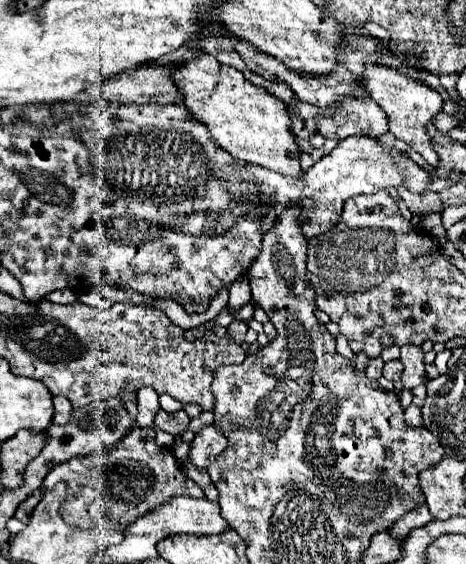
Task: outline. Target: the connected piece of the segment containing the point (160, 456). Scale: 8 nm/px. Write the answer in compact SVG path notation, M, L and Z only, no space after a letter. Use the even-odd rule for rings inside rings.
M135 427L105 453L75 457L53 467L41 489L53 489L59 481L67 481L69 485L67 501L61 507L63 517L71 525L77 523L77 527L87 527L99 513L107 513L111 519L131 525L155 507L171 501L171 497L205 497L201 487L183 473L173 449L157 445L153 427ZM85 471L89 473L89 481L85 481Z

